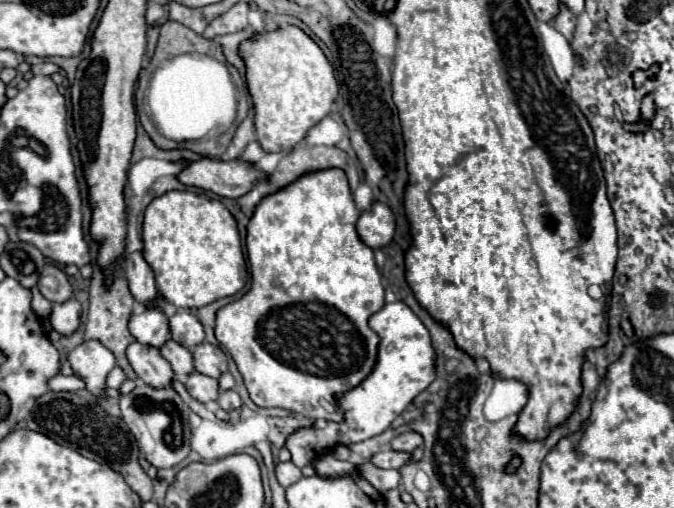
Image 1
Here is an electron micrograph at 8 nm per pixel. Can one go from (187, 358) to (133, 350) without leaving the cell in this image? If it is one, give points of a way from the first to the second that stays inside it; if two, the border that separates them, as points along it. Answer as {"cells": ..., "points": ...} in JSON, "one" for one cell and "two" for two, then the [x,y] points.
{"cells":"two","points":[[160,348],[161,355],[171,364],[175,377]]}

